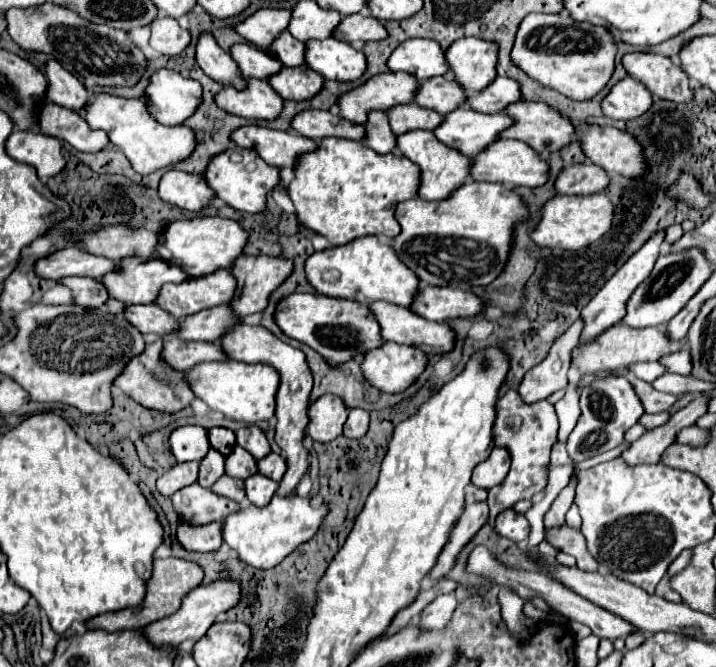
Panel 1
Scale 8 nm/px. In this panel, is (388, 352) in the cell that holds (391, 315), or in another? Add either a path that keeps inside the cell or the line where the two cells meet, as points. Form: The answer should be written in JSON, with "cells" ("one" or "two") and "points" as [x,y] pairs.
{"cells":"two","points":[[383,341],[392,341],[396,342],[396,344],[416,346],[417,349],[422,350],[422,352],[425,352],[429,356]]}

